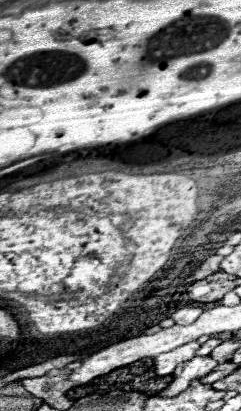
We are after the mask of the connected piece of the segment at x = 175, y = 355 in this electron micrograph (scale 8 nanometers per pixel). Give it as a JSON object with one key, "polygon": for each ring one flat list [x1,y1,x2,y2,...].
{"polygon":[[190,341,186,345,180,345,168,353,162,353,156,357,156,373,158,375,170,375,180,363,192,359,196,355,196,351,200,349,198,341]]}

